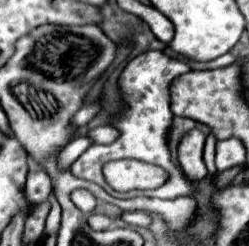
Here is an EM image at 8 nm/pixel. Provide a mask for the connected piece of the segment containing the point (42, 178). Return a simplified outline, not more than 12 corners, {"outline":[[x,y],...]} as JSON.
{"outline":[[44,170],[30,172],[26,198],[40,204],[52,190]]}

